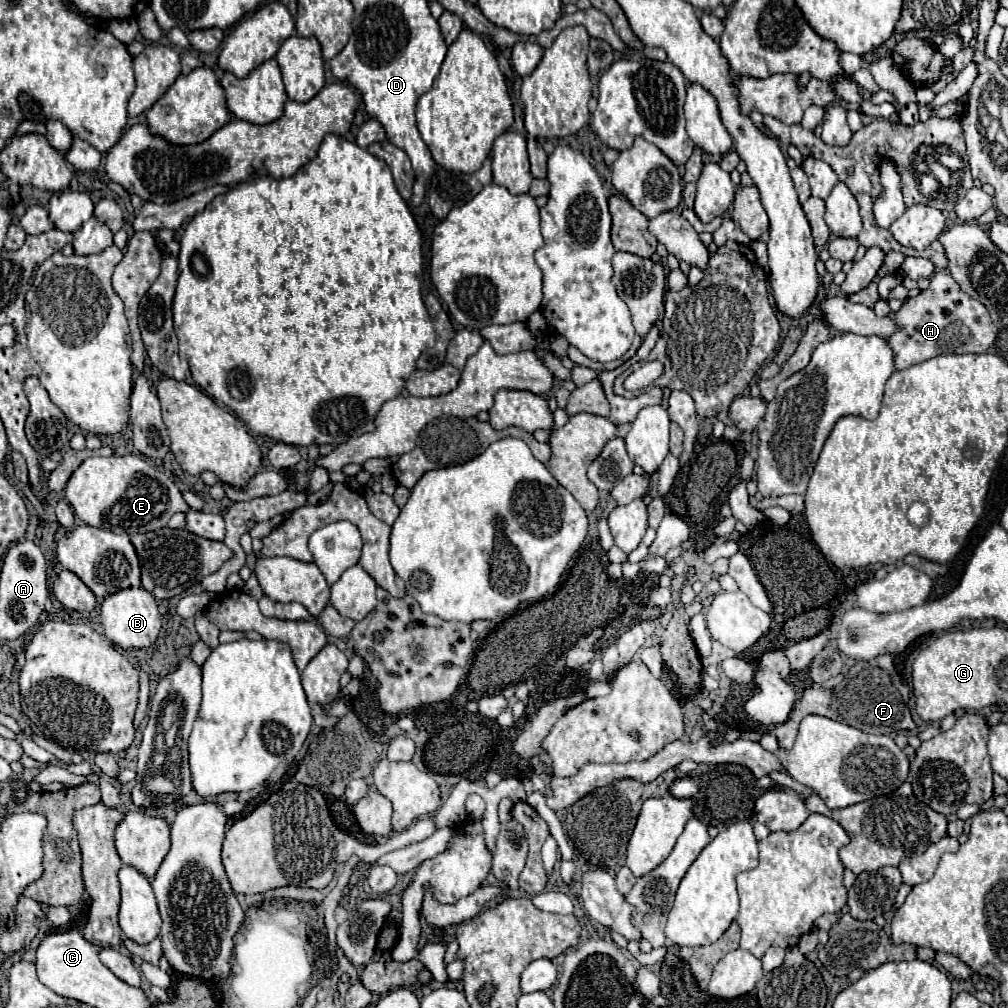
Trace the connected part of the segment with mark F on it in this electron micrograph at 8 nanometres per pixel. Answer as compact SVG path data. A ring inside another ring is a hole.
M880 655L870 661L858 661L852 667L852 677L848 677L844 683L832 689L822 689L818 685L808 687L802 699L794 705L788 721L776 725L772 733L778 737L780 747L788 751L794 745L798 725L802 717L806 715L824 715L824 717L830 717L834 721L852 725L856 729L862 729L874 735L892 735L896 731L912 731L916 729L916 723L912 721L910 711L908 711L908 695L910 695L910 689L896 673L890 655Z

